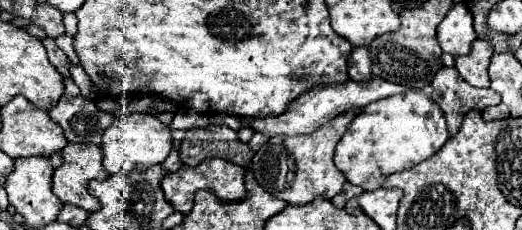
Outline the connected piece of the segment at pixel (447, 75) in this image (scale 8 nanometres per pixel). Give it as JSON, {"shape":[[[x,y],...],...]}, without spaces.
{"shape":[[[442,67],[432,79],[432,101],[444,111],[450,135],[456,135],[464,113],[470,109],[486,109],[500,103],[500,95],[492,89],[476,89],[468,85],[454,67]]]}

